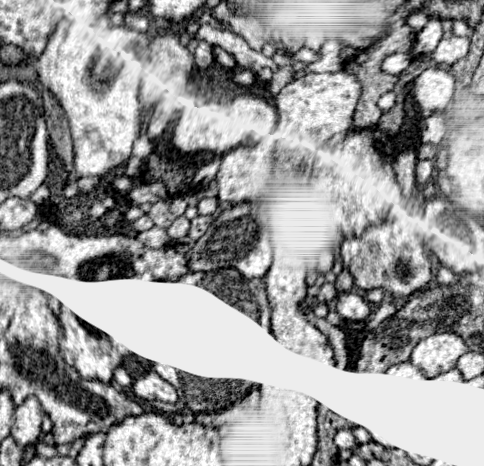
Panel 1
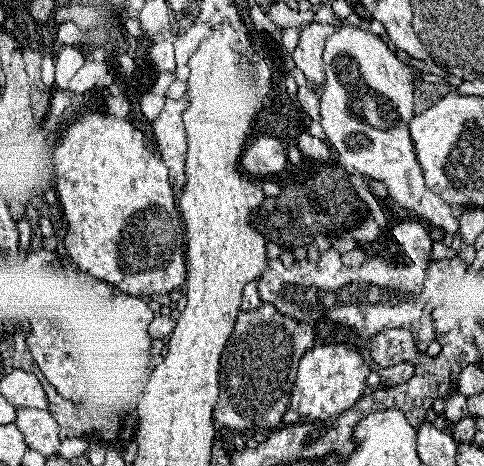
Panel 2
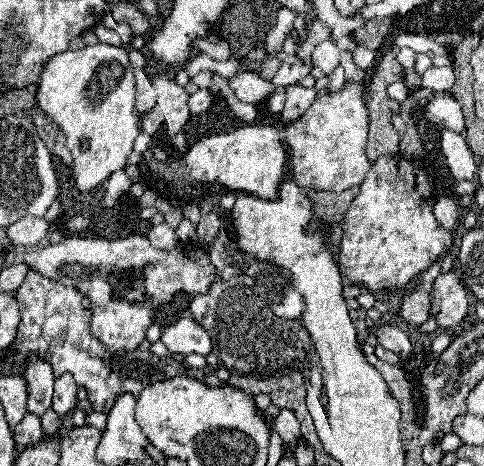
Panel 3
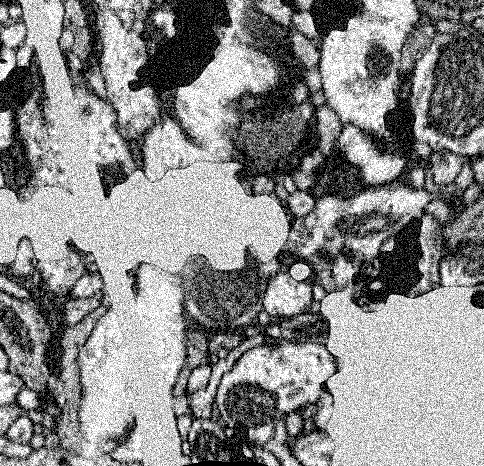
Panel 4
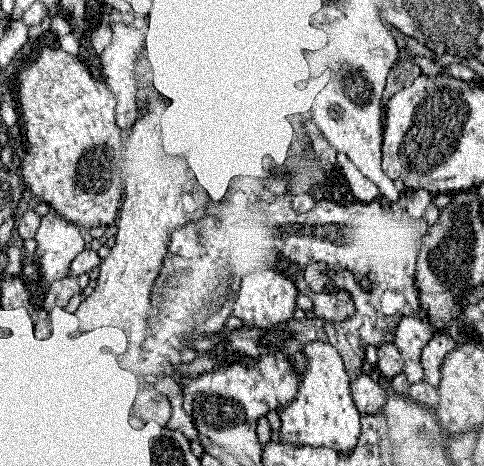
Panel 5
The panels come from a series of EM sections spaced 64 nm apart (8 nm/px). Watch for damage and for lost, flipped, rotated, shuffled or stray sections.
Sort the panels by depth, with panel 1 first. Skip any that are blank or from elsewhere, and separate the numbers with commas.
1, 3, 4, 5, 2

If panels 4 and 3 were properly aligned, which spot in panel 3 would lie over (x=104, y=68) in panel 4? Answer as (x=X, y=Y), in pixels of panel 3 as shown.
(x=361, y=124)

